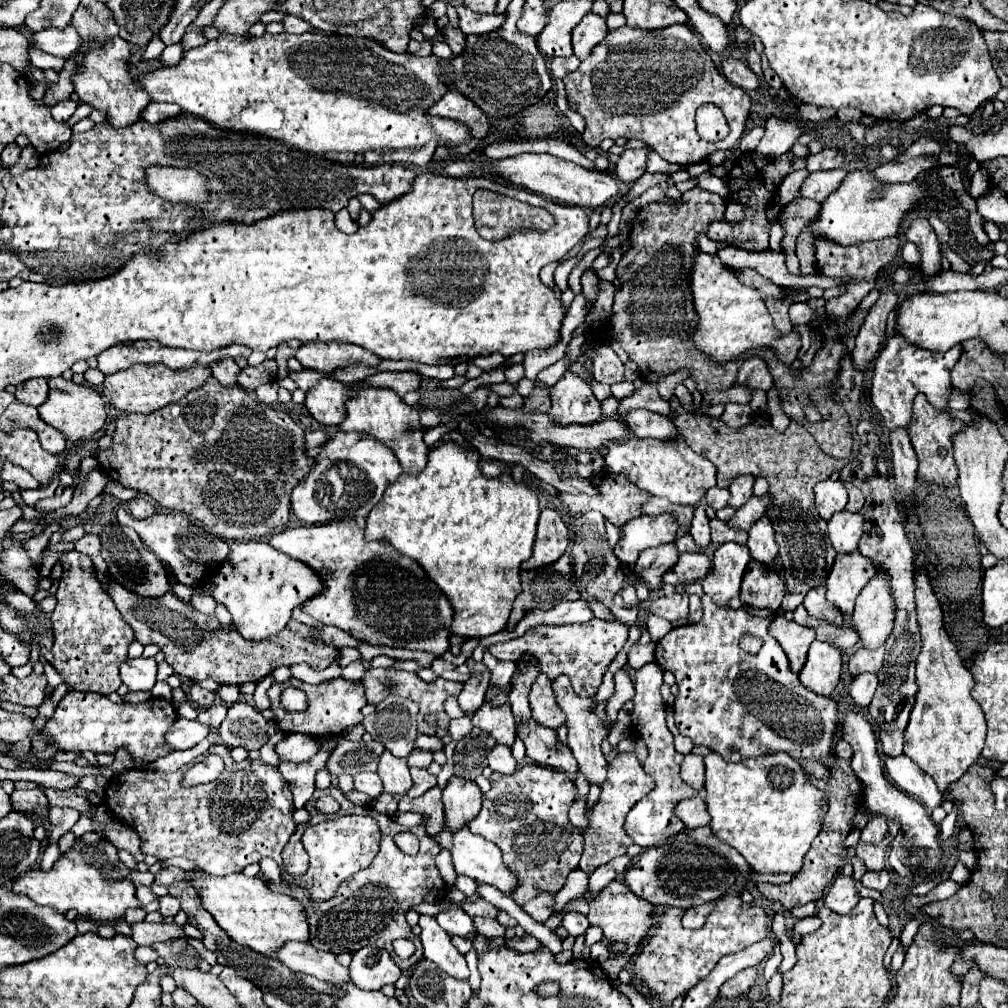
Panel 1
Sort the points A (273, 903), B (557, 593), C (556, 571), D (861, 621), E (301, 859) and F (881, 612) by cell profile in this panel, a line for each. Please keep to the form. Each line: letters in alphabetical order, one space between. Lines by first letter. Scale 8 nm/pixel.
A
B C
D F
E

